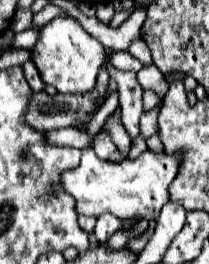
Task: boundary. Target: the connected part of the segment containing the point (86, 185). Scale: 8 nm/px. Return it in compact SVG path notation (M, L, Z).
M91 147L83 151L77 169L63 171L59 181L61 189L75 199L75 209L79 215L99 217L103 213L129 219L141 215L147 221L155 221L161 207L169 201L169 185L177 175L177 165L181 157L167 153L151 153L149 149L137 159L124 159L123 163L109 163L101 160Z

